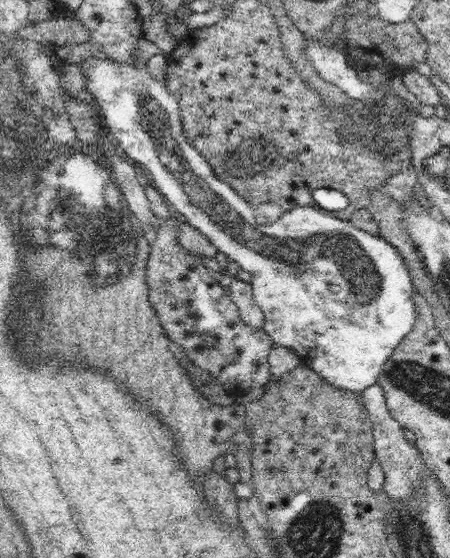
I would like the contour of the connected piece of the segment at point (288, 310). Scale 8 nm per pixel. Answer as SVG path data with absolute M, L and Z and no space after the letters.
M88 58L81 60L79 69L85 79L84 97L91 98L91 103L97 110L104 115L107 123L107 131L111 138L117 142L121 151L127 154L131 161L142 163L146 167L150 176L152 175L153 185L167 199L167 201L177 210L177 214L184 217L192 227L206 234L208 240L218 248L220 256L223 260L236 261L241 269L250 274L250 284L252 284L252 294L256 304L262 308L264 312L263 328L272 339L272 343L276 345L292 348L303 363L306 363L320 374L326 383L336 388L348 390L354 393L358 400L362 401L362 393L372 385L377 383L384 363L390 359L390 355L394 353L397 345L412 331L416 319L415 303L413 295L415 294L414 284L409 274L409 269L404 263L402 255L396 250L396 246L388 243L386 238L375 234L356 229L348 220L344 221L337 215L328 210L314 206L298 206L288 212L284 212L275 224L259 225L254 216L254 208L248 205L246 198L239 196L238 193L226 182L221 181L212 172L212 166L208 165L208 160L188 142L188 138L182 133L182 112L180 112L180 104L178 98L174 94L168 92L165 82L158 81L152 73L144 66L132 66L132 64L124 64L116 62L116 60L108 60L106 58Z

